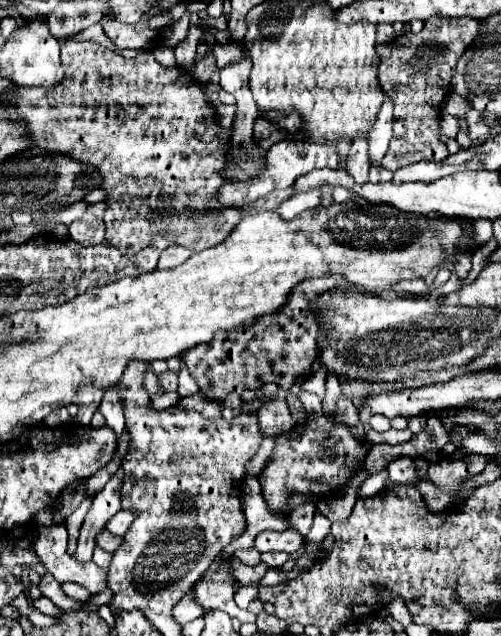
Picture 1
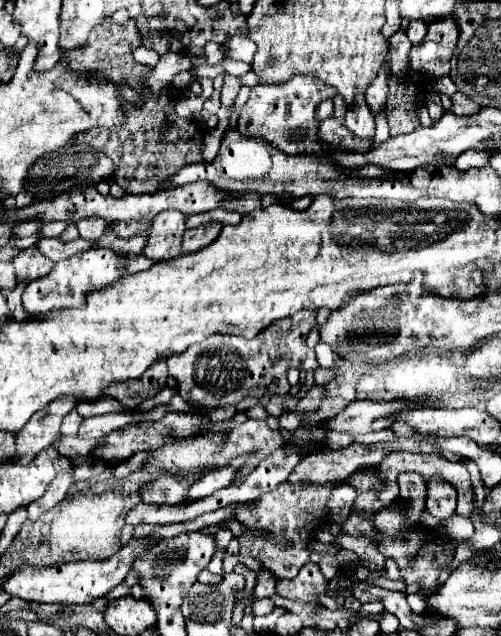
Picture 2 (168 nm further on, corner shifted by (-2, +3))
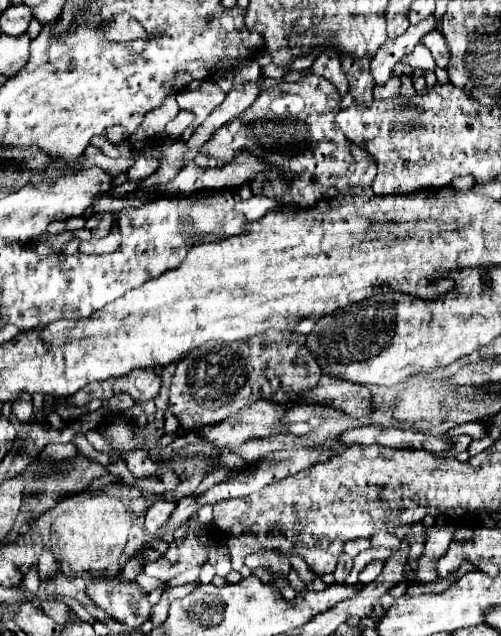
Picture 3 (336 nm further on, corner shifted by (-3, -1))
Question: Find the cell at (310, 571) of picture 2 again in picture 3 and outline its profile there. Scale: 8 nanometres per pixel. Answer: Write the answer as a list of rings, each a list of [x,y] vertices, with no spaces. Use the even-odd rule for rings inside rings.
[[[295,554],[295,556],[291,558],[291,568],[303,578],[303,582],[307,582],[307,580],[311,580],[311,578],[315,576],[315,572],[307,566],[307,562],[303,560],[303,556],[297,556],[297,554]]]

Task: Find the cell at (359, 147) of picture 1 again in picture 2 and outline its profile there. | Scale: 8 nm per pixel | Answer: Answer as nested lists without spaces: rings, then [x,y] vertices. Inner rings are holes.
[[[356,98],[356,108],[346,112],[346,128],[358,138],[374,138],[374,116],[364,98]]]

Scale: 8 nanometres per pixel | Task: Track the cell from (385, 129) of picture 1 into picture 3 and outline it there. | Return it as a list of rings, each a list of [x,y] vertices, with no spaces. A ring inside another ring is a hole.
[[[431,14],[423,22],[409,26],[405,34],[387,40],[385,46],[381,46],[381,50],[377,50],[377,54],[371,60],[371,74],[375,84],[385,84],[391,78],[391,70],[401,60],[401,56],[409,54],[415,48],[415,44],[419,44],[419,40],[433,28],[435,28],[435,16]]]

